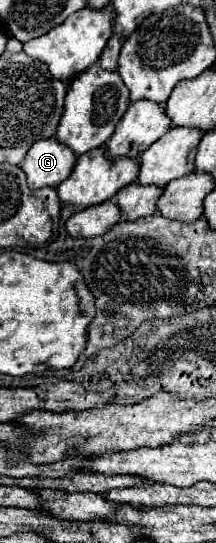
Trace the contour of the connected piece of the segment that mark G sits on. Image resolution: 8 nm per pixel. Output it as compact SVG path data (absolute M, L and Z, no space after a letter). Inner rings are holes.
M55 137L41 139L31 145L25 155L23 171L31 189L57 187L71 175L77 155L67 149L65 143L59 143Z

